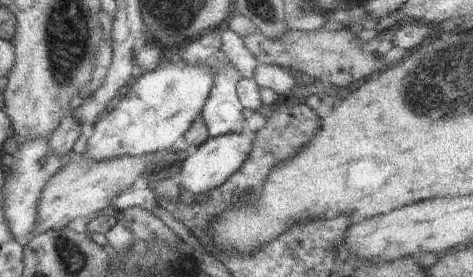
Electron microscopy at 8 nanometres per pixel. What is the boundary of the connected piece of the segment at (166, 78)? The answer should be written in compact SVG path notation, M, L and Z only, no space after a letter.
M172 58L173 65L145 72L130 84L120 103L90 130L86 157L108 161L122 156L146 156L148 153L172 152L174 143L185 137L192 122L201 115L204 103L214 85L216 69L198 63L188 65Z

